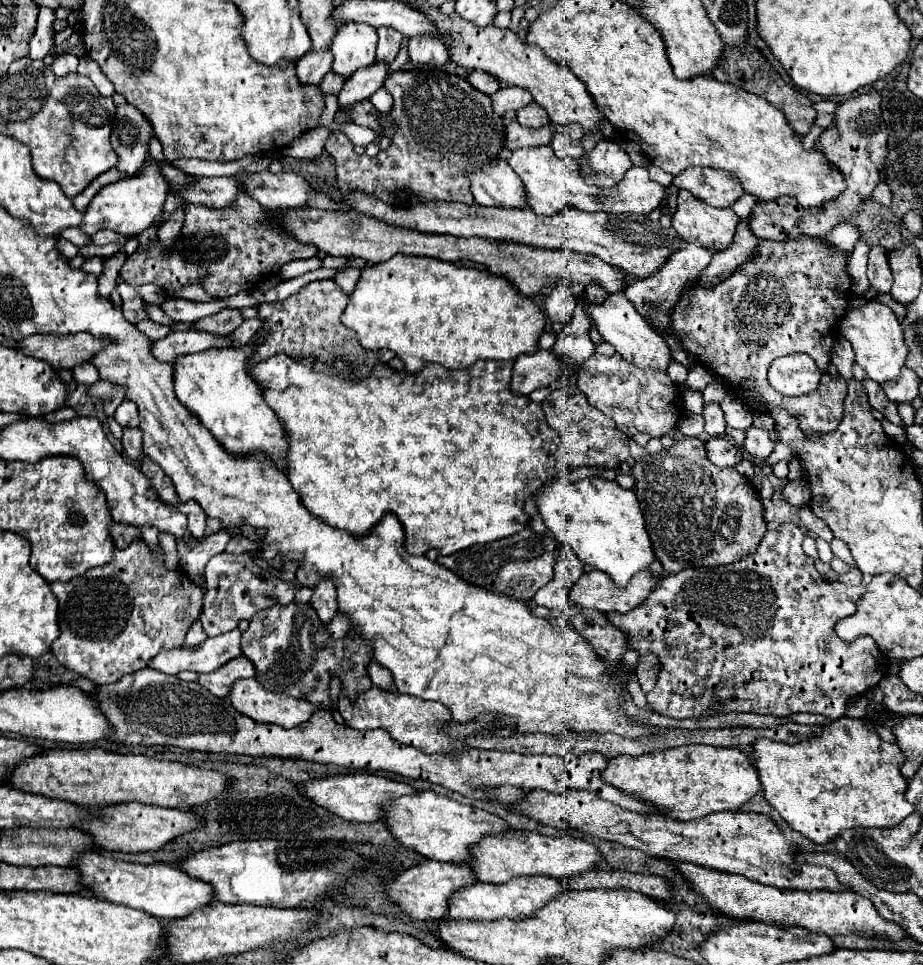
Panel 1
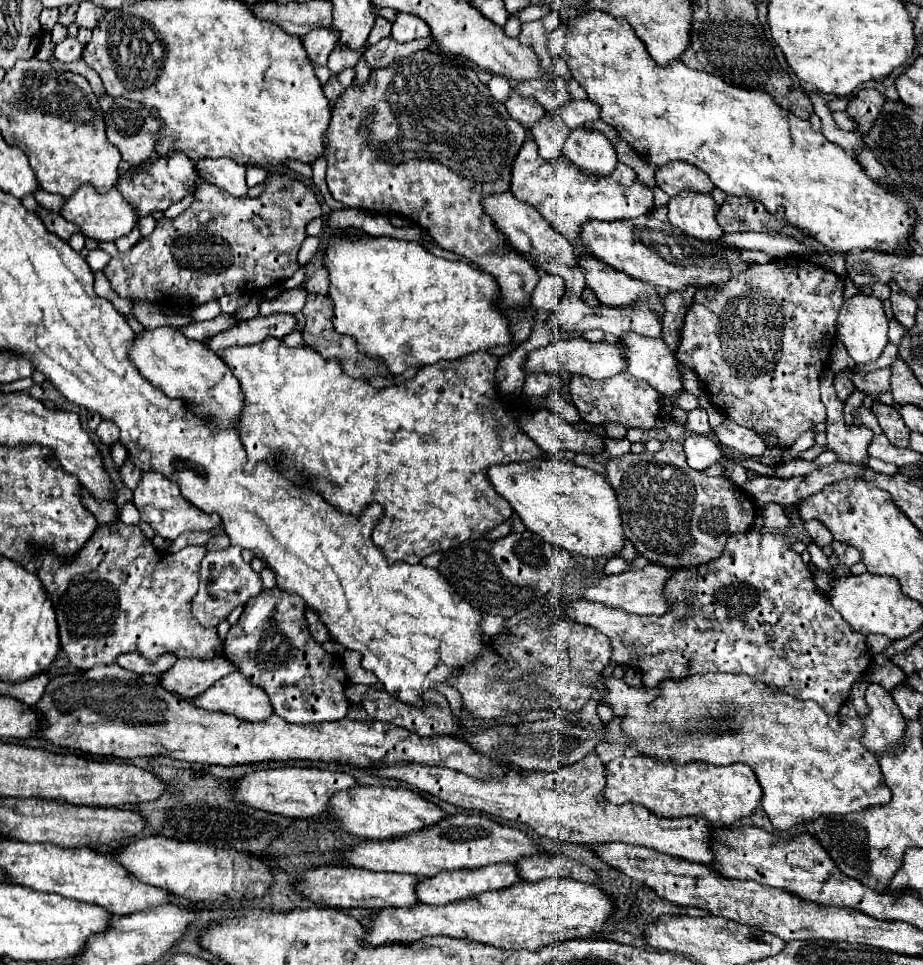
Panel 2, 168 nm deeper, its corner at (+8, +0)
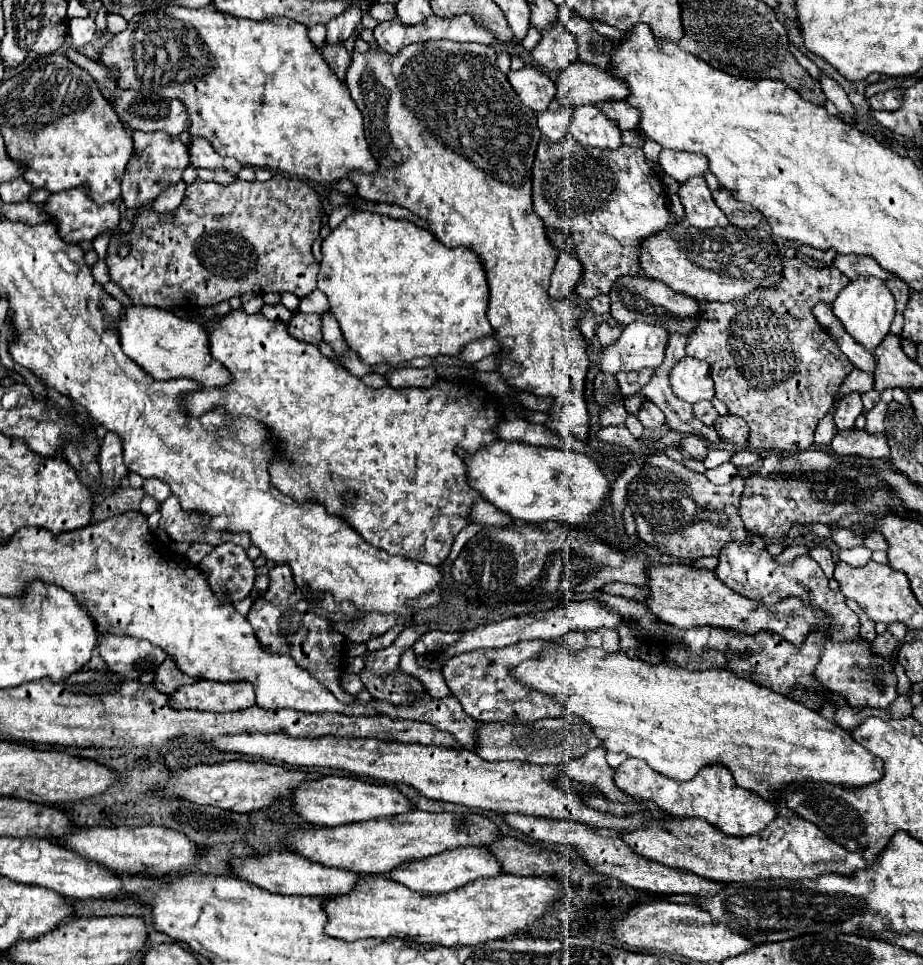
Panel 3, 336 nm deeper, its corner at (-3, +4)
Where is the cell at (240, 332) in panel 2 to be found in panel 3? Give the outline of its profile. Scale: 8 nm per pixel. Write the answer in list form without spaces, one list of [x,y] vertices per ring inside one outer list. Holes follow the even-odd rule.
[[[297,312],[291,322],[287,322],[287,328],[289,328],[289,334],[303,340],[303,342],[309,342],[309,344],[315,344],[319,346],[319,342],[323,340],[323,334],[321,334],[321,318],[317,314],[301,314]]]

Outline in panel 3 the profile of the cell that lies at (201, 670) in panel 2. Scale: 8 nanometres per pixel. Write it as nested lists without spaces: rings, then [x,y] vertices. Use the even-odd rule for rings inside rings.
[[[169,656],[163,660],[163,664],[159,664],[159,668],[155,668],[155,680],[153,680],[153,684],[163,694],[171,694],[181,684],[191,684],[191,682],[195,682],[195,678],[185,676],[179,670],[179,666],[175,664],[175,660],[171,660]]]

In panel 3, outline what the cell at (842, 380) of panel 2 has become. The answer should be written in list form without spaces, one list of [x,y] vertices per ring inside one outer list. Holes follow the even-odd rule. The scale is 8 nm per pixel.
[[[853,392],[837,402],[837,410],[833,414],[833,424],[837,430],[847,430],[855,424],[855,418],[862,412],[861,395],[858,392]]]

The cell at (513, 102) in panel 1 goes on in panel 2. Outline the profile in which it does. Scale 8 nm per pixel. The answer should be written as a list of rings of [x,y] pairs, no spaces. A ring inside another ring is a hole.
[[[528,80],[528,82],[518,82],[512,86],[512,92],[518,96],[532,96],[536,98],[548,112],[558,110],[562,104],[570,102],[570,94],[566,88],[564,80],[556,80],[556,84],[544,84],[542,80]]]

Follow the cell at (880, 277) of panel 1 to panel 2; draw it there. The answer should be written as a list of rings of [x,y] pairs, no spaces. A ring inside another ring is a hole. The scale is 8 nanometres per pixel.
[[[870,284],[870,286],[864,286],[862,292],[872,294],[872,296],[876,296],[876,298],[880,298],[880,300],[888,300],[888,296],[890,296],[888,284]]]

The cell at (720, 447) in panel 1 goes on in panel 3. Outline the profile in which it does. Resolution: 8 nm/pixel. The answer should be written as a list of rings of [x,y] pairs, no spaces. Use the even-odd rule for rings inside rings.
[[[685,436],[679,444],[691,458],[699,458],[699,456],[707,456],[709,452],[709,444],[705,438],[701,436]]]

